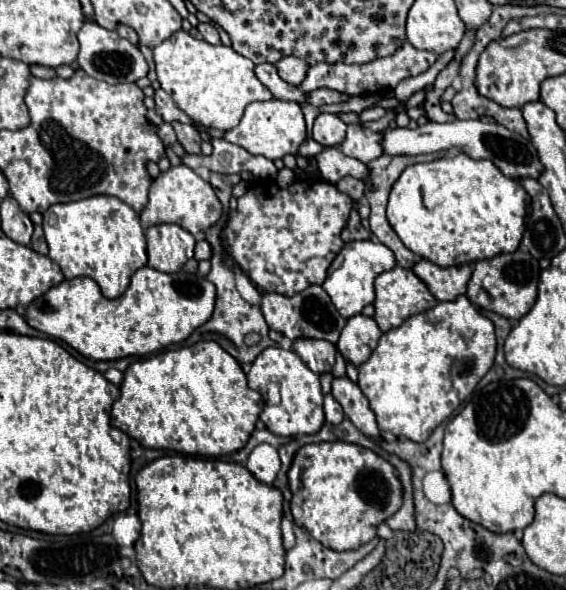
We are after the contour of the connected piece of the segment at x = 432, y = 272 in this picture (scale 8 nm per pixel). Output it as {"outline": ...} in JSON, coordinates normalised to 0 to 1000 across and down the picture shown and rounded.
{"outline":[[[742,441],[731,447],[728,461],[756,485],[760,498],[770,508],[802,508],[813,498],[823,498],[823,481],[834,464],[830,447],[781,454],[760,441]]]}

